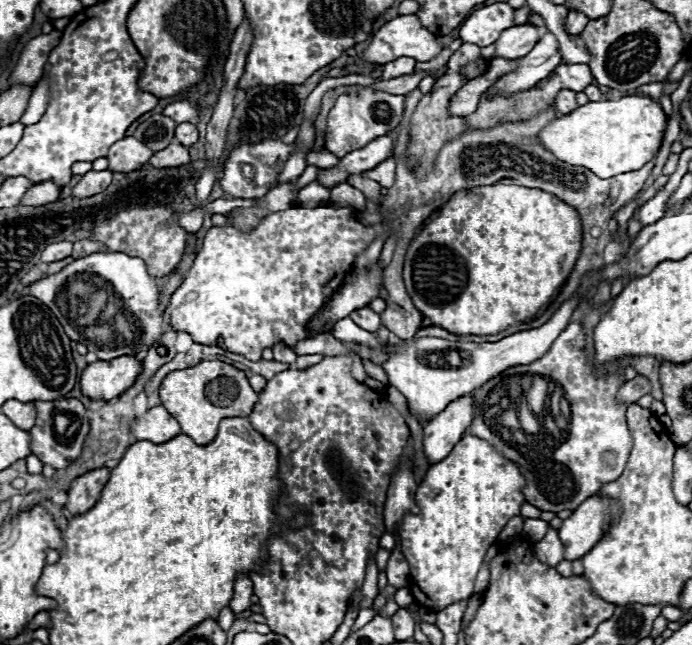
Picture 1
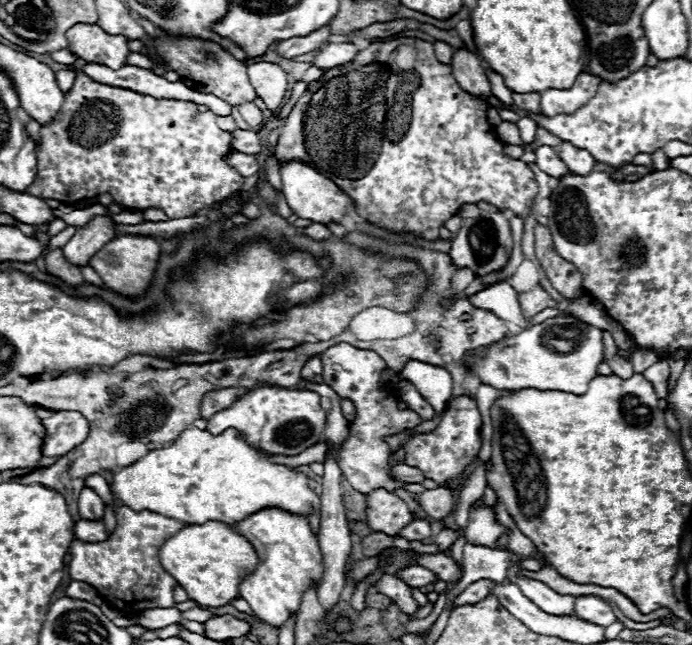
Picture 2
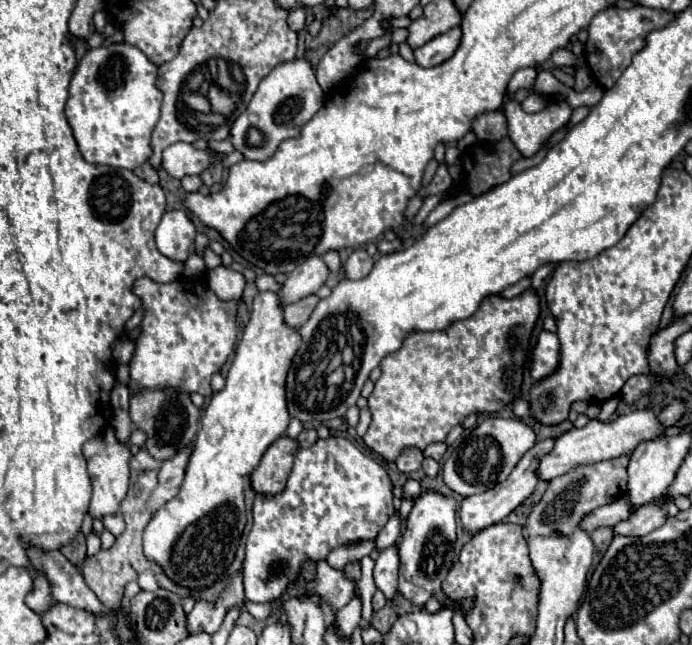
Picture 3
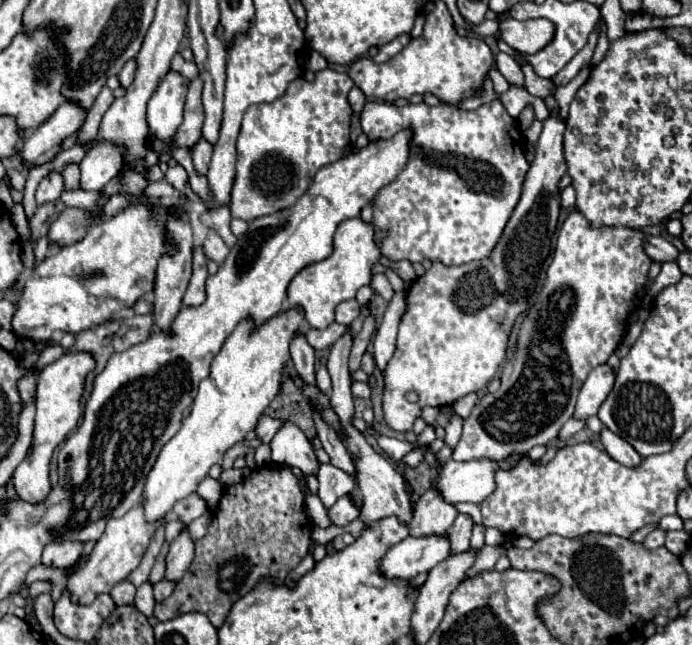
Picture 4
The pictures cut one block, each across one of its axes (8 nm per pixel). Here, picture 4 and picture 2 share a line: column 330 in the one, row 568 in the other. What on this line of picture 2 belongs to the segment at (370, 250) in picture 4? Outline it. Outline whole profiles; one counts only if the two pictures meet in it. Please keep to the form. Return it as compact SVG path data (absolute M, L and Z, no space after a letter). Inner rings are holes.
M262 508L246 520L230 526L244 536L258 554L258 566L240 582L240 596L250 604L252 612L272 626L282 626L292 612L298 612L302 592L310 582L320 584L324 562L318 540L312 534L308 520L300 514L290 514L282 508Z

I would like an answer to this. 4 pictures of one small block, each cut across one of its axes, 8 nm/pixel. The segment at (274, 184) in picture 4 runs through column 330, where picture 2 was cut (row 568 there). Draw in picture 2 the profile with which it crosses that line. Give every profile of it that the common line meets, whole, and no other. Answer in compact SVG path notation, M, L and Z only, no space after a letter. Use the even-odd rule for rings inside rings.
M120 506L116 510L116 520L118 526L110 540L94 544L80 542L78 538L72 540L70 576L94 586L106 602L110 602L126 616L138 616L140 612L152 608L172 608L172 590L178 582L160 566L158 548L166 538L174 536L184 526L184 522L160 516L150 510L134 512L128 506Z

